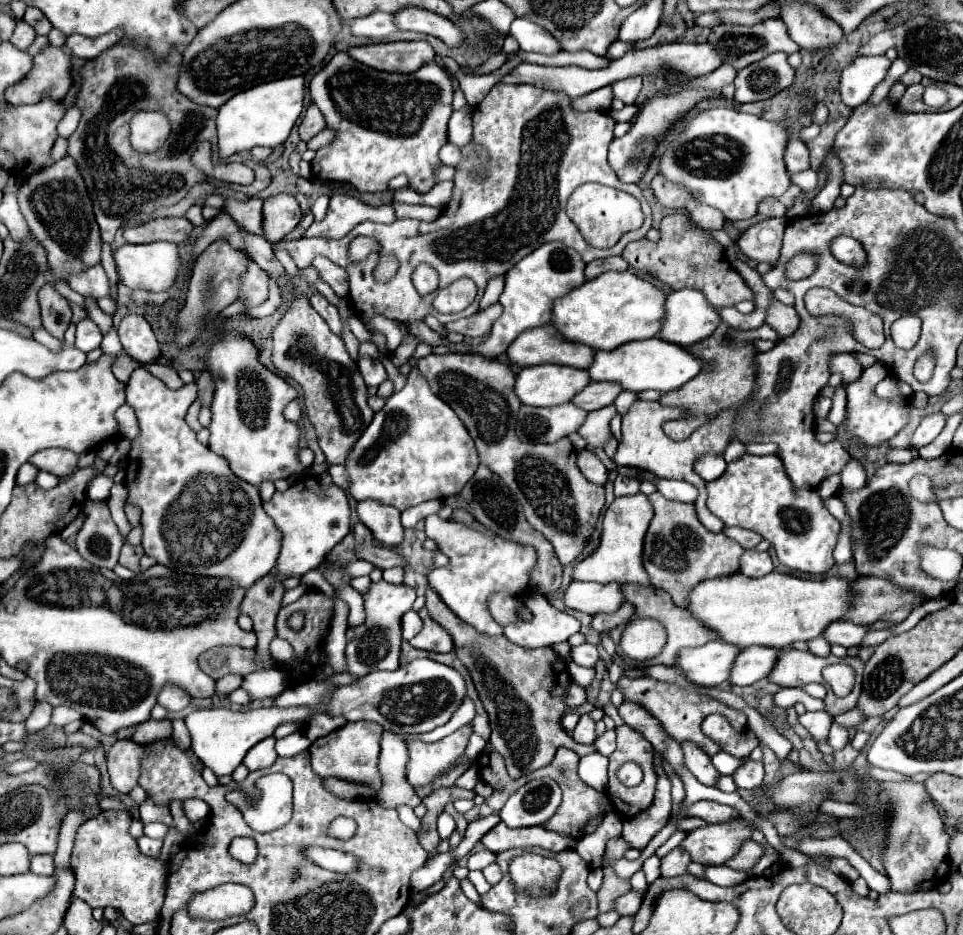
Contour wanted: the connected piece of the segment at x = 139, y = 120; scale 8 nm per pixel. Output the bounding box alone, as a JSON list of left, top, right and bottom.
[131,112,171,152]

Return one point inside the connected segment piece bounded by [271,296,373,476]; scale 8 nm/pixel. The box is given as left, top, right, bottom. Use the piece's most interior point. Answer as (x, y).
(304, 349)

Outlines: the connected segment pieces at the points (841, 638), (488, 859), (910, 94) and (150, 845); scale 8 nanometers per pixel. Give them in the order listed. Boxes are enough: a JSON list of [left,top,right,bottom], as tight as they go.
[[823,622,867,648],[469,850,495,870],[899,78,933,114],[139,836,163,856]]

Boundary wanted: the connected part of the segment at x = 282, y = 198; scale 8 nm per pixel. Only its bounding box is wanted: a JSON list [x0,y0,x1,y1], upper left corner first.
[261,194,301,242]

